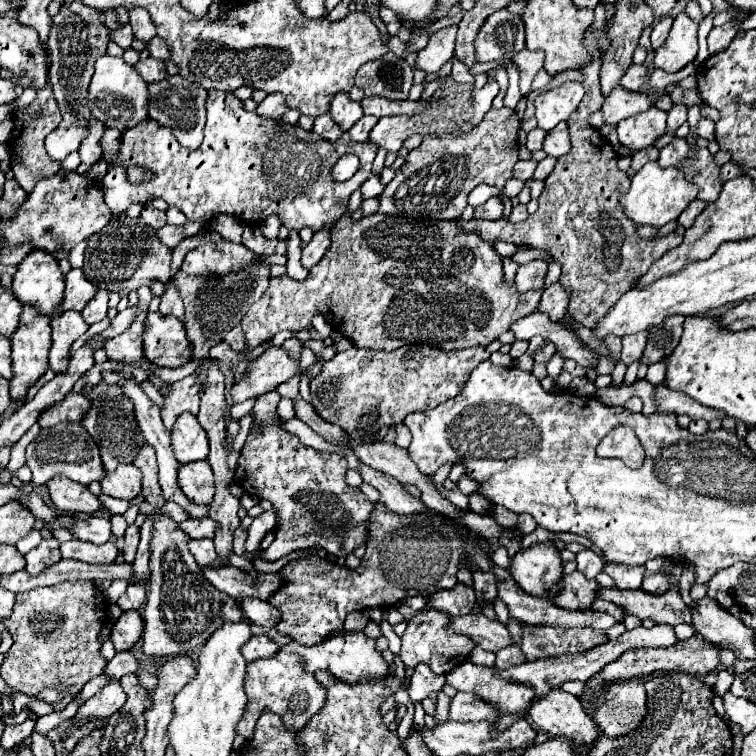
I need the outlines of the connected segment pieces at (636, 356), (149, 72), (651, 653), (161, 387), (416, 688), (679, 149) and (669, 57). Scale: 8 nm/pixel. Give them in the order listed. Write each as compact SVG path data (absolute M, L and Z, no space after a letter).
M640 332L636 336L624 336L622 338L622 362L632 364L642 358L642 352L648 342L648 332Z
M152 56L146 58L146 60L140 60L140 62L136 64L136 70L138 70L138 74L140 74L148 84L160 82L160 80L164 80L164 78L168 76L164 62L160 62L160 60L152 58Z
M694 634L692 638L688 640L680 640L678 644L674 644L672 648L638 648L638 650L632 650L632 652L626 652L620 660L608 664L600 674L592 676L592 680L586 684L586 690L584 690L584 696L582 700L588 700L588 702L594 702L594 698L600 694L602 690L602 684L604 682L610 682L610 680L632 680L632 678L642 678L642 676L648 676L652 672L658 672L658 670L676 670L676 672L686 672L686 674L698 674L698 676L704 676L712 670L716 670L720 666L720 660L718 660L718 646L716 644L708 644L708 640L700 640L698 634Z
M140 288L138 296L140 296L140 302L138 302L140 308L136 312L136 320L130 324L130 328L124 334L108 340L108 344L104 344L104 350L108 352L110 360L122 360L122 362L132 364L134 368L140 368L142 372L146 372L146 376L154 384L154 388L158 392L168 394L170 384L164 382L160 376L156 376L150 370L152 364L146 360L146 356L142 352L142 332L144 332L144 322L148 316L148 304L152 300L152 292L150 292L150 288Z
M418 664L412 678L410 678L410 688L408 688L412 704L422 702L430 692L442 690L444 684L446 684L444 676L434 674L426 664Z
M674 138L668 146L660 150L658 164L668 168L674 166L680 172L684 172L686 180L698 186L698 200L714 202L720 194L722 182L720 182L720 168L714 162L714 156L708 152L708 148L688 148L686 138Z
M684 12L674 18L666 42L656 50L654 66L666 72L678 72L686 64L696 60L698 42L696 42L698 24L692 22Z

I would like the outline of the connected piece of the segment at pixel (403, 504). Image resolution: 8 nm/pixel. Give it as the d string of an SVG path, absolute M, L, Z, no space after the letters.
M360 464L358 472L364 482L372 484L380 492L380 502L384 502L390 512L408 514L408 512L426 512L428 510L424 506L424 502L418 498L412 498L396 478L392 478L380 470L374 470L366 464Z

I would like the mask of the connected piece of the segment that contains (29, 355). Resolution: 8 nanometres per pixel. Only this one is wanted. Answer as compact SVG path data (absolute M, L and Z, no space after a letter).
M24 306L20 316L20 326L10 338L12 342L12 366L14 366L14 378L10 380L10 396L14 402L24 402L28 390L46 374L50 368L48 364L48 350L52 346L50 338L50 318L36 314L34 308Z

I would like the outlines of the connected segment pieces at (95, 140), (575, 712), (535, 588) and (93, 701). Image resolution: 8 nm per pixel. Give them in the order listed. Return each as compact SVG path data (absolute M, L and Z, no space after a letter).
M98 120L92 124L92 128L88 128L88 140L84 140L84 144L80 146L78 154L82 158L84 164L92 166L102 158L102 146L100 146L100 138L104 134L104 124L100 124Z
M560 688L538 700L530 708L530 718L540 730L576 744L594 744L602 734L582 702Z
M552 542L534 544L512 558L512 578L534 598L552 598L562 586L562 558Z
M110 682L106 684L96 696L92 696L90 700L86 700L80 708L76 718L110 718L120 706L124 706L126 702L126 692L122 690L120 682Z

